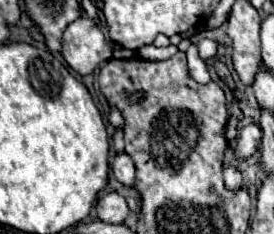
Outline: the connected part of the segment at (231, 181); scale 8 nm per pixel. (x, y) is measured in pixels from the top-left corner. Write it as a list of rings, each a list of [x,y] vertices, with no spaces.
[[[227,165],[225,169],[223,169],[223,175],[225,175],[225,185],[229,187],[229,189],[239,189],[241,187],[241,173],[239,173],[239,169],[237,167],[233,167],[233,165]]]

